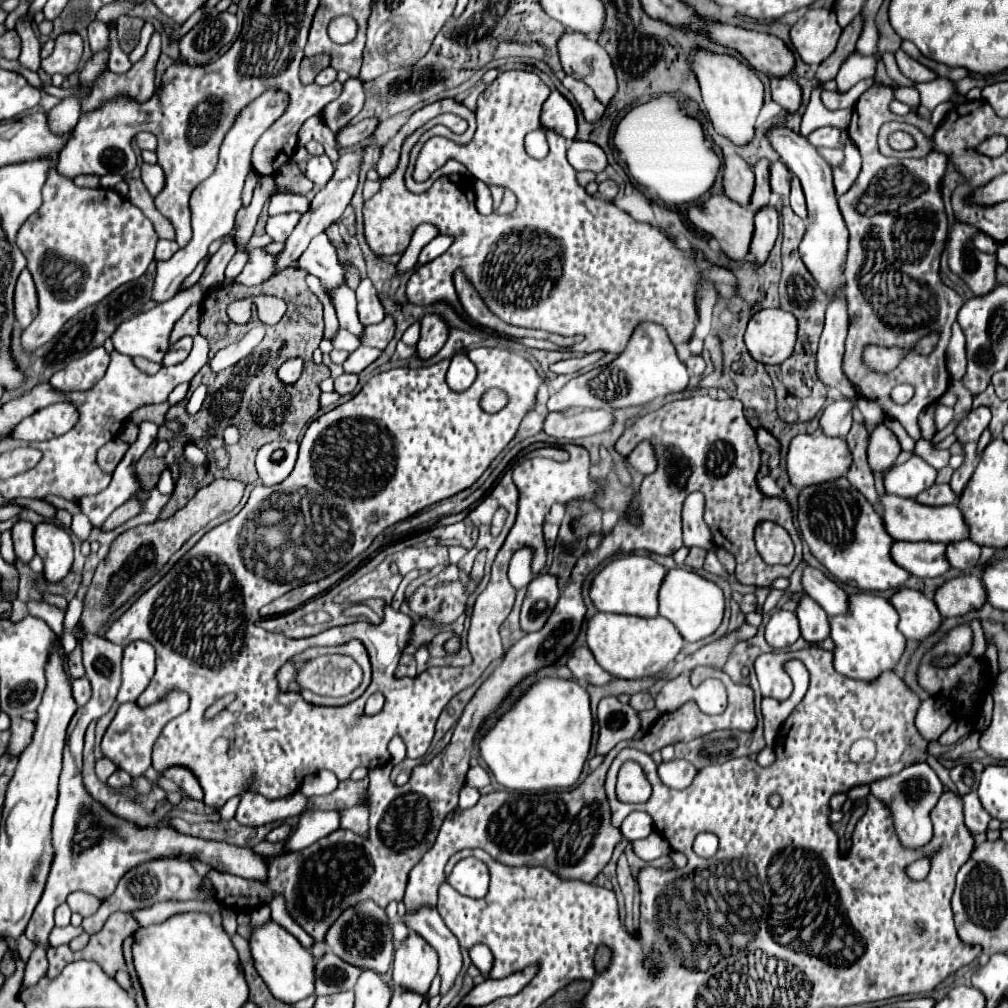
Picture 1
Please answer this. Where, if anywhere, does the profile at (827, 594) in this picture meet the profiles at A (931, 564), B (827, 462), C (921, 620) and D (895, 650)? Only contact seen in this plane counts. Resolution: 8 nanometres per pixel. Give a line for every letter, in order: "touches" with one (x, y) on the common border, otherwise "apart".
A: apart
B: apart
C: apart
D: touches (845, 612)

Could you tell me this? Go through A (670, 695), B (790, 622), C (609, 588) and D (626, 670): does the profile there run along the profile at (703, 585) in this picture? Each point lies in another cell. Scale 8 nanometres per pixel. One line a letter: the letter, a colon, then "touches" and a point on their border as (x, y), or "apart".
A: apart
B: apart
C: touches (658, 591)
D: touches (674, 626)

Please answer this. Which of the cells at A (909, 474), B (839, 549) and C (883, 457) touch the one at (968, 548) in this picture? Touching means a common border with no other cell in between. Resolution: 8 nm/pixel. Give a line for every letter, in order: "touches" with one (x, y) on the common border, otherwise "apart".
A: apart
B: apart
C: apart

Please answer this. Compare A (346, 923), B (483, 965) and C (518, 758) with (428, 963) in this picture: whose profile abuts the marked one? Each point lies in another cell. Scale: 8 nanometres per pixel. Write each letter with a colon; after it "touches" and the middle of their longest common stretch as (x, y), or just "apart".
A: touches (393, 958)
B: apart
C: apart

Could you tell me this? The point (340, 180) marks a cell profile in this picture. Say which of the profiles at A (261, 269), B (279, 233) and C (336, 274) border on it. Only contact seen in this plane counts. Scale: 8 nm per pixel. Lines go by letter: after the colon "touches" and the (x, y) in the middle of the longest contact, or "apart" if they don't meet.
A: touches (276, 261)
B: touches (294, 228)
C: touches (309, 242)

